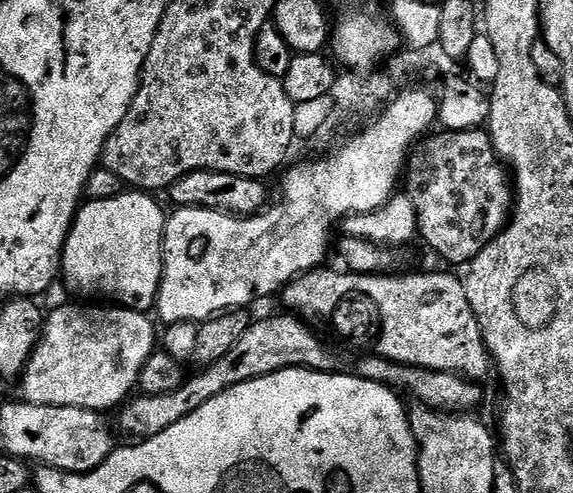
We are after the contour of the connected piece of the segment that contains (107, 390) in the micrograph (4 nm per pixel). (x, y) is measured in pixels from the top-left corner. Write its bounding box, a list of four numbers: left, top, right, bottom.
[20,304,156,412]

